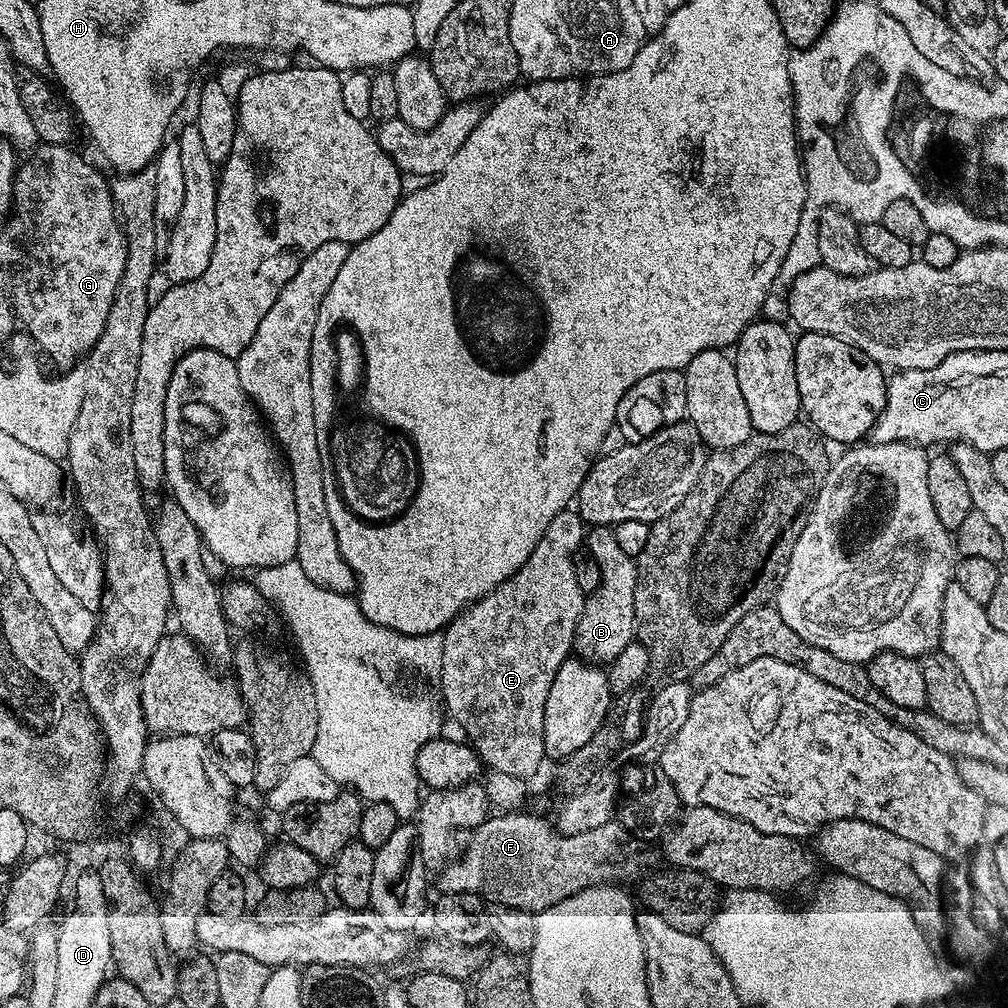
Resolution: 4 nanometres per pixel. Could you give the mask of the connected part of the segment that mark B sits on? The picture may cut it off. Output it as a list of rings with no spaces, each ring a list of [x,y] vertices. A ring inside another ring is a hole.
[[[592,526],[587,529],[586,552],[598,566],[600,584],[585,599],[584,608],[580,612],[576,623],[574,652],[585,662],[610,662],[634,640],[636,562],[633,557],[618,550],[618,542],[608,526]]]

